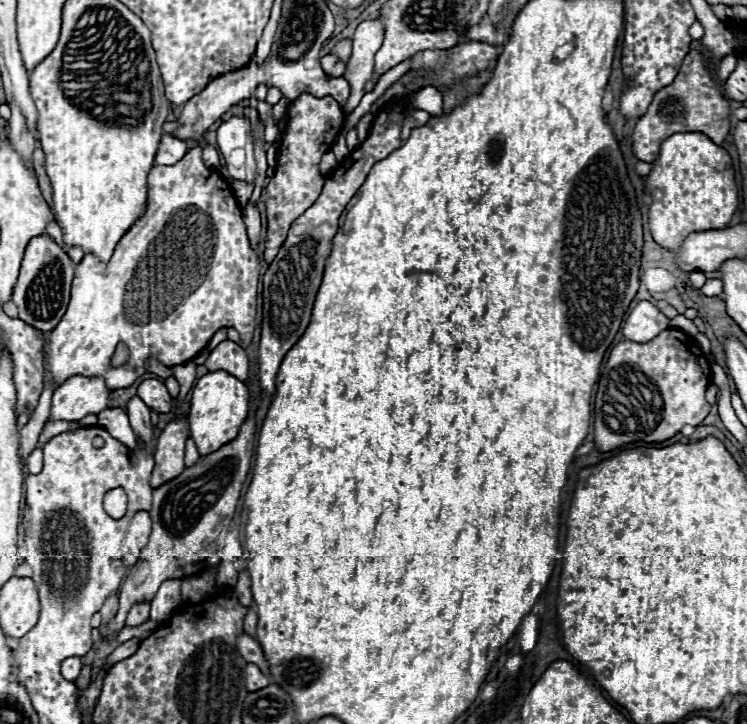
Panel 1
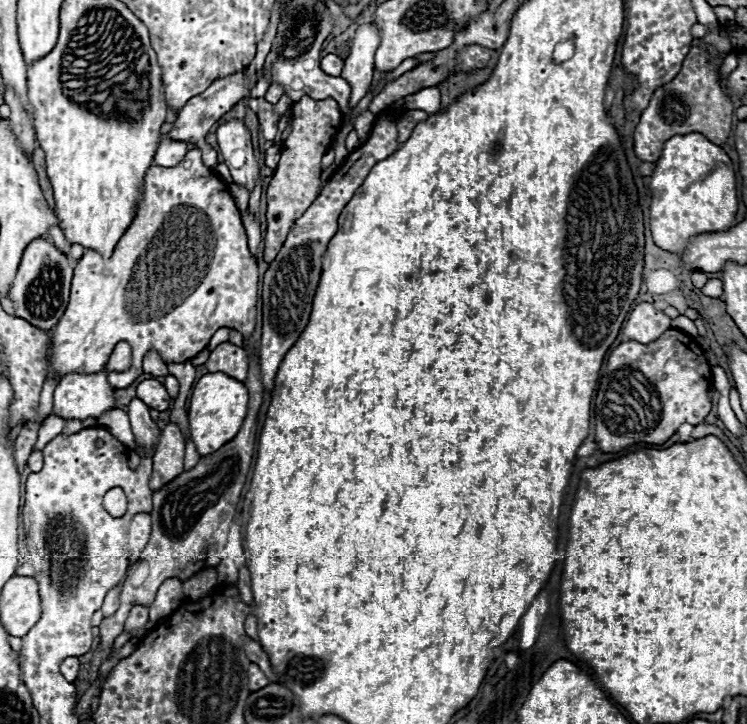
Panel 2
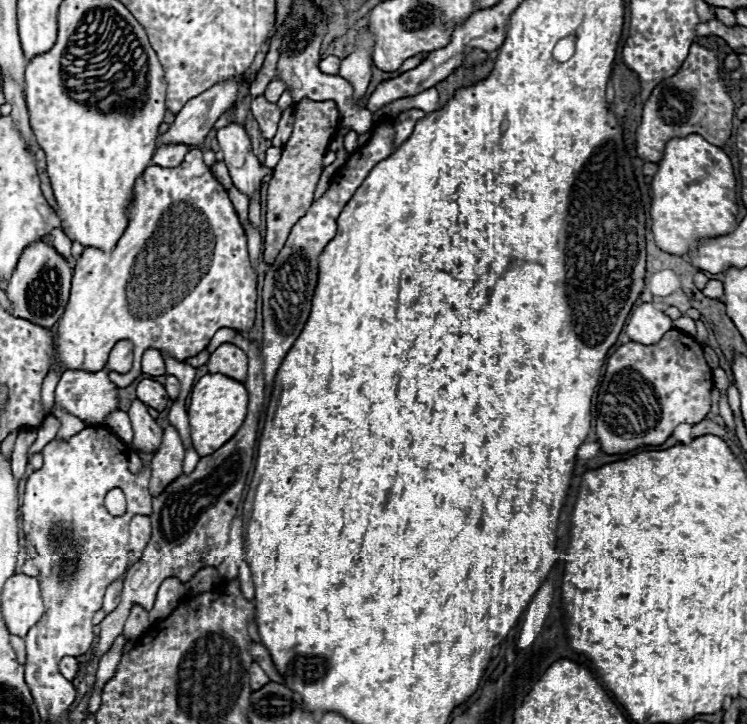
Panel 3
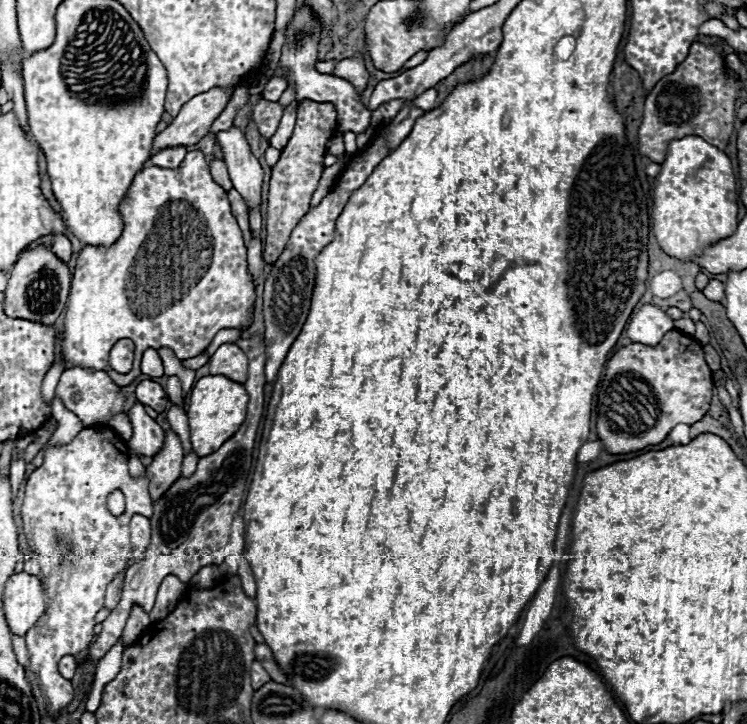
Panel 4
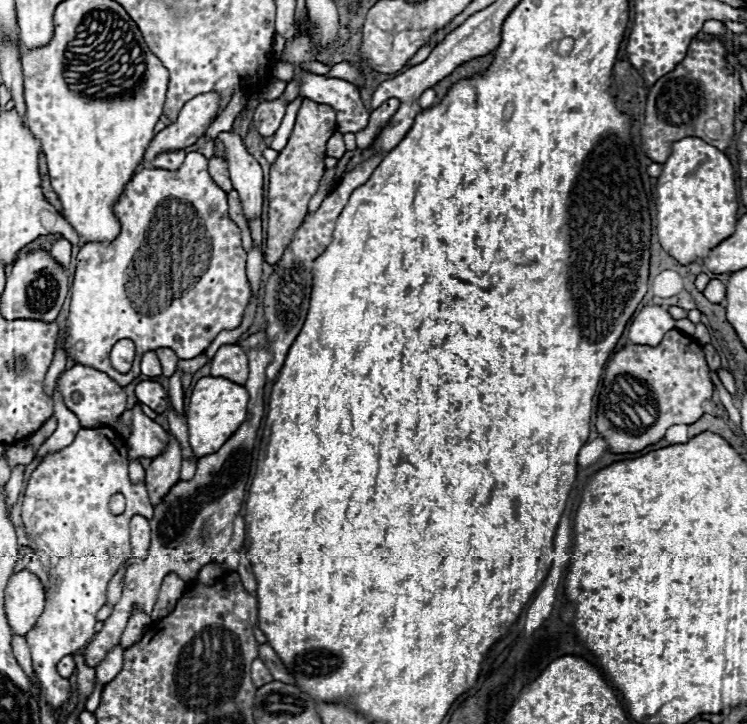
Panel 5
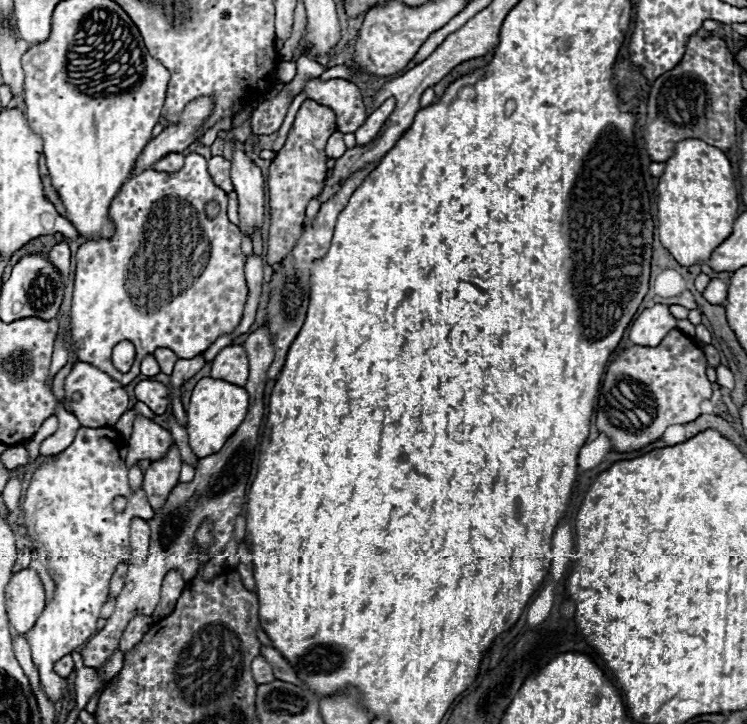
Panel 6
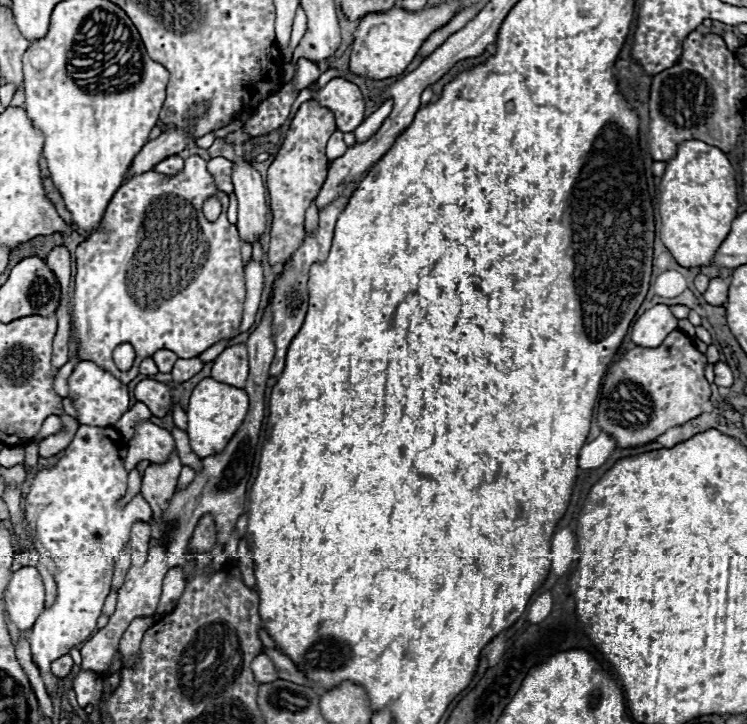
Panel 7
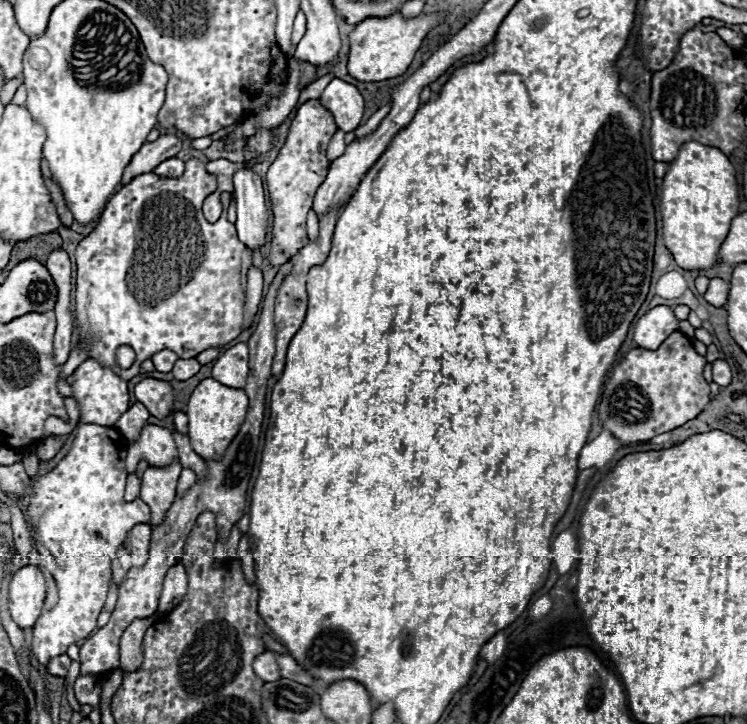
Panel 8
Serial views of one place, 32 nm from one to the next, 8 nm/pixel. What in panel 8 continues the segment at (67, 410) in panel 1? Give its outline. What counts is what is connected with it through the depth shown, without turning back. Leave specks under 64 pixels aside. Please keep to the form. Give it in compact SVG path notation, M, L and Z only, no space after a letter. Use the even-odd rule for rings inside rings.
M84 360L74 370L72 398L80 406L80 420L84 424L100 424L100 426L114 426L114 422L128 410L128 386L122 378L118 378L110 368L104 368L96 360Z

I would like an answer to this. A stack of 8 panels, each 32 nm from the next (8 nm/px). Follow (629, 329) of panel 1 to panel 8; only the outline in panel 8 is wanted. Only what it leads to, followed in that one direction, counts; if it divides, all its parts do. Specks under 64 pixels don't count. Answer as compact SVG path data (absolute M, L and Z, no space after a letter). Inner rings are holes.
M654 306L642 318L638 318L632 338L640 348L654 350L666 340L666 336L670 336L670 332L676 330L678 318L674 316L674 312L668 306Z

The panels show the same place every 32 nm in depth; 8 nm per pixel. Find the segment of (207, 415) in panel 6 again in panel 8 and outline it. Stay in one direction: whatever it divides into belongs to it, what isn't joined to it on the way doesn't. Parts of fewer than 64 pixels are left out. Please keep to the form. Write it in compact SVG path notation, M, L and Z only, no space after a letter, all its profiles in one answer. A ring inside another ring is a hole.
M212 378L202 380L196 390L192 392L188 400L188 436L192 442L192 448L202 458L216 458L222 456L228 448L230 440L238 434L238 428L242 426L248 410L248 396L242 388L230 388L224 386Z

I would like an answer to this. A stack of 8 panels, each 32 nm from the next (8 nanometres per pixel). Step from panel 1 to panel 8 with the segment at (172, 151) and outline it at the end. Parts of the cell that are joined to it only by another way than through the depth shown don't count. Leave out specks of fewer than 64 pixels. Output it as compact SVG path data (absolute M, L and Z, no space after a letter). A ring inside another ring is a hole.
M174 156L174 158L168 158L168 160L164 160L162 164L158 164L158 166L154 168L154 172L160 174L160 176L170 176L170 178L180 176L180 174L184 172L184 162Z

